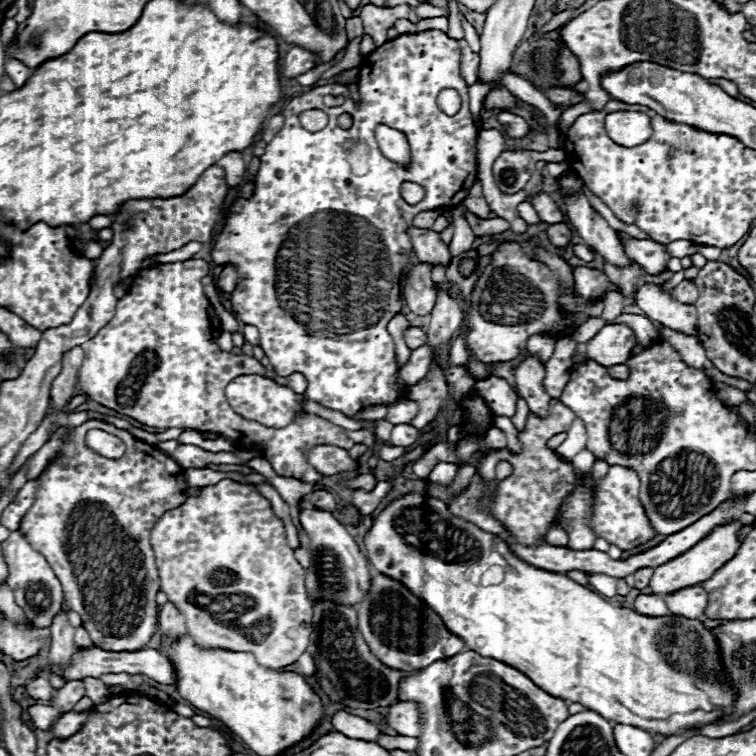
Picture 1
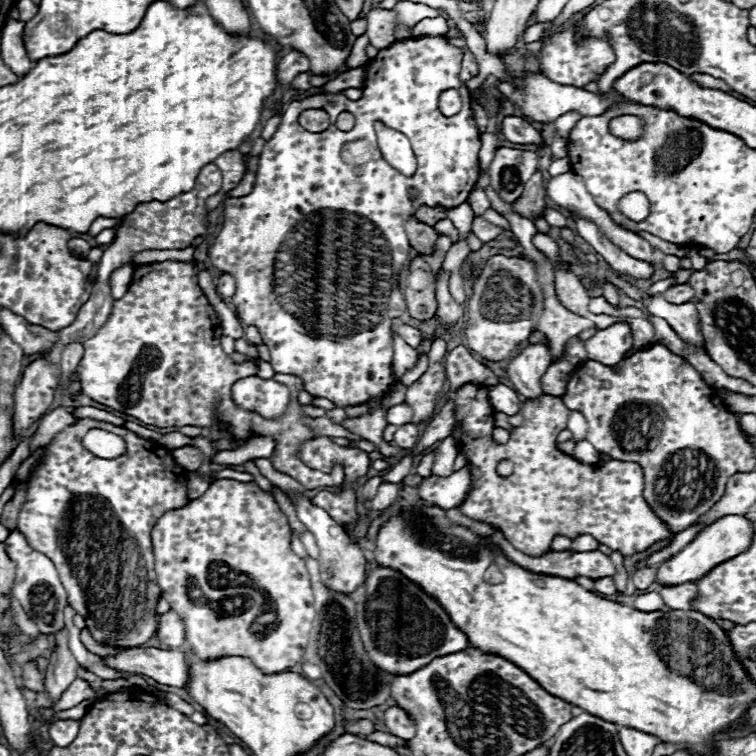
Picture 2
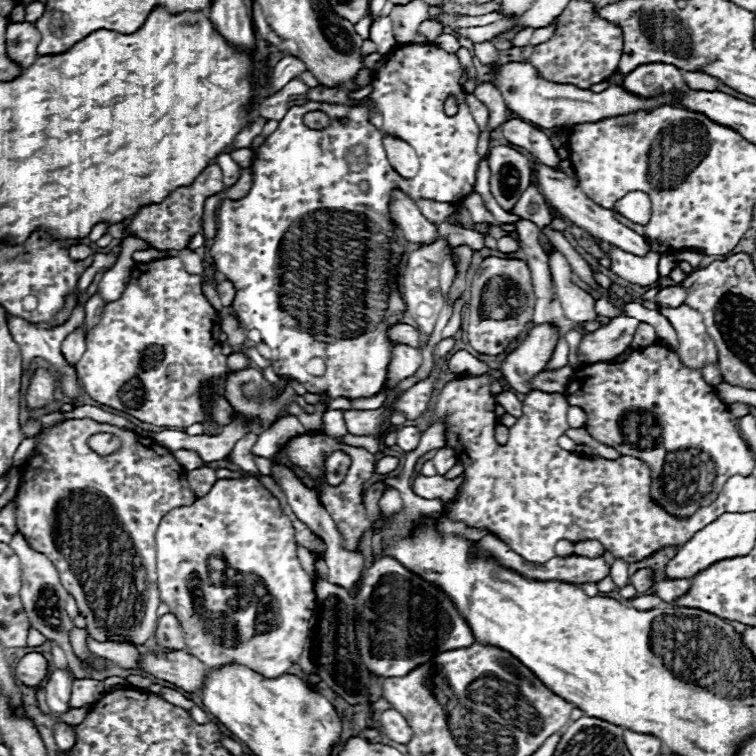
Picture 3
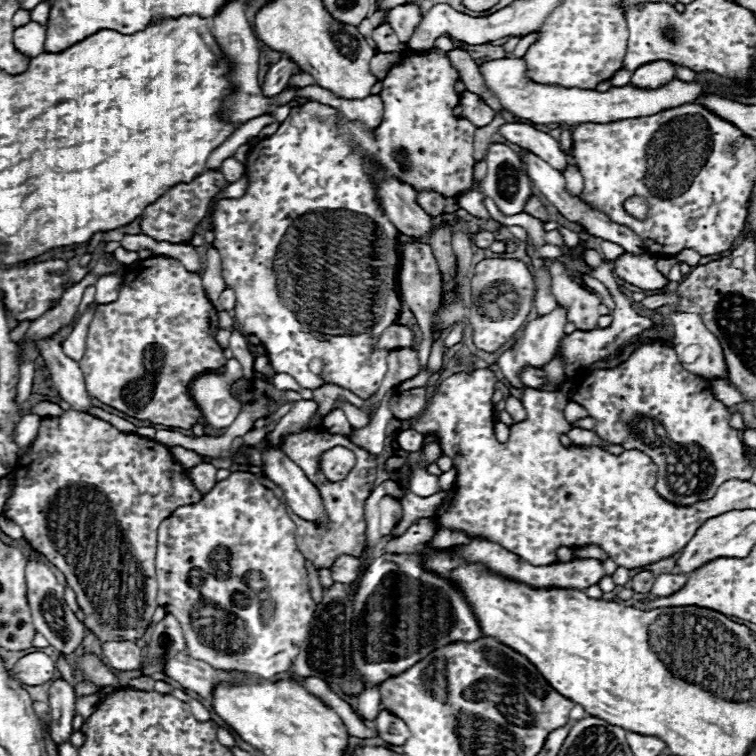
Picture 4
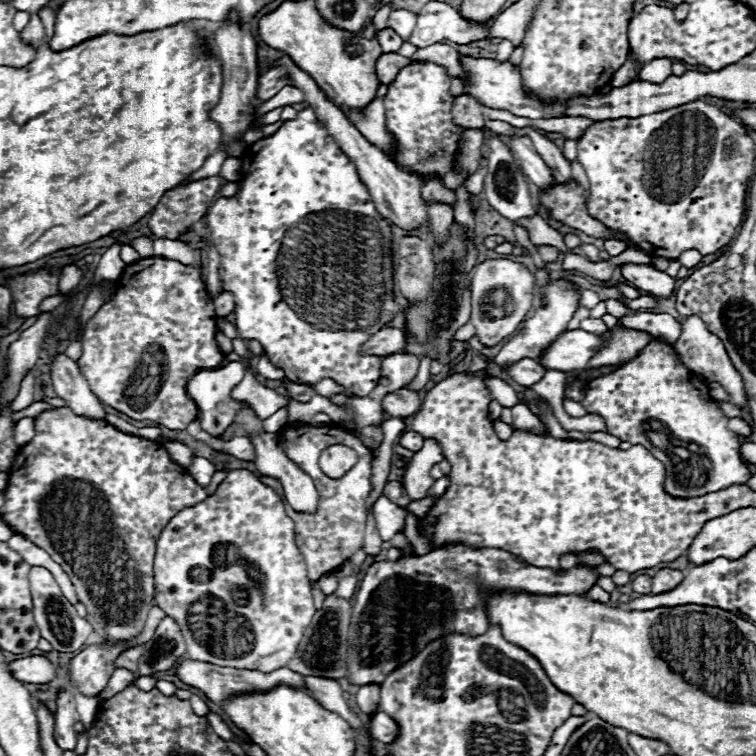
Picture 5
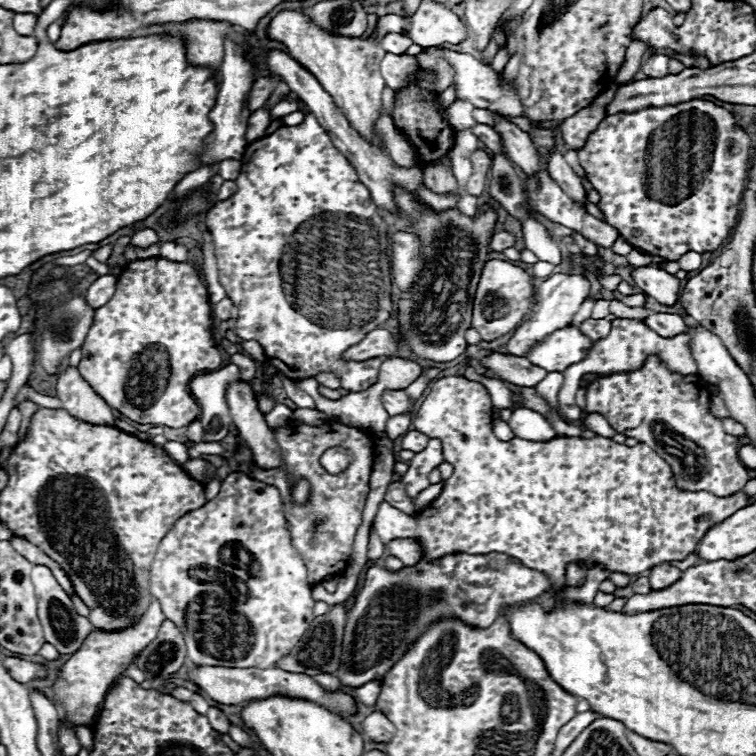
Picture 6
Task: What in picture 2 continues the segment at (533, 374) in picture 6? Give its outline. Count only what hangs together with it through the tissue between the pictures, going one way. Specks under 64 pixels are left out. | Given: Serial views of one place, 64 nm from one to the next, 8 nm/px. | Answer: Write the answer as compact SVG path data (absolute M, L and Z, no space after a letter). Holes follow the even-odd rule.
M560 360L550 364L550 368L542 376L542 392L552 396L562 396L566 392L566 384L570 382L574 366L568 364L568 360Z

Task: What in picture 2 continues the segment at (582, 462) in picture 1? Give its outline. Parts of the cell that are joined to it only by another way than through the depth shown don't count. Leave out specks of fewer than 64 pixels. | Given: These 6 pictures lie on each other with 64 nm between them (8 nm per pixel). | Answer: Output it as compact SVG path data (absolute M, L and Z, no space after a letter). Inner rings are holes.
M588 440L578 442L576 448L574 448L574 452L572 452L572 456L574 456L576 460L584 462L584 464L596 464L596 462L600 462L600 454L598 454L598 450L596 450Z

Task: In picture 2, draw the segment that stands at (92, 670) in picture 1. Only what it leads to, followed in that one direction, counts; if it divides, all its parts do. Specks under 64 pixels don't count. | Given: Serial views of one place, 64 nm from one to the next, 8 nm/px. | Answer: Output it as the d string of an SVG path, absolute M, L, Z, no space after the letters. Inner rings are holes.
M130 648L114 658L104 658L110 668L132 674L146 674L160 684L184 688L190 680L190 664L182 650Z

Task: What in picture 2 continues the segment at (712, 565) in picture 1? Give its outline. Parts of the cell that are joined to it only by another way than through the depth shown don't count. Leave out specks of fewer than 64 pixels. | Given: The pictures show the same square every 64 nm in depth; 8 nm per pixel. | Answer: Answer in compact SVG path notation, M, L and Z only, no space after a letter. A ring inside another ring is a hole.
M726 514L722 518L718 518L714 524L706 526L682 552L678 552L676 556L668 558L664 564L660 564L658 568L658 582L664 586L676 586L676 584L684 584L684 582L694 582L698 578L702 578L704 574L708 574L708 570L712 570L714 566L746 552L752 544L754 538L754 522L740 516L740 514Z

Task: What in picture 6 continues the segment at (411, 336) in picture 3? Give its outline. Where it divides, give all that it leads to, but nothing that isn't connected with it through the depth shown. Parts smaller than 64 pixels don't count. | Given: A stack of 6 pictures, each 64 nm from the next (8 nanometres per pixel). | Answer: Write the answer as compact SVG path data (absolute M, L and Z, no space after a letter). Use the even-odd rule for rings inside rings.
M376 328L368 332L358 344L350 346L342 358L344 360L368 360L374 356L392 356L396 352L396 342L388 330Z

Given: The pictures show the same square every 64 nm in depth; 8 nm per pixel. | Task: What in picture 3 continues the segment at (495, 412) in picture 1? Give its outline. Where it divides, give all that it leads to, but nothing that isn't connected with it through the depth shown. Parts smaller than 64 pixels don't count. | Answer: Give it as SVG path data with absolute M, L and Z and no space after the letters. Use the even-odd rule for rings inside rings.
M506 390L506 392L498 394L498 396L496 396L496 402L498 402L498 404L502 404L502 408L506 410L506 414L516 416L516 418L520 418L520 416L522 416L522 402L518 400L518 396L516 396L514 392Z

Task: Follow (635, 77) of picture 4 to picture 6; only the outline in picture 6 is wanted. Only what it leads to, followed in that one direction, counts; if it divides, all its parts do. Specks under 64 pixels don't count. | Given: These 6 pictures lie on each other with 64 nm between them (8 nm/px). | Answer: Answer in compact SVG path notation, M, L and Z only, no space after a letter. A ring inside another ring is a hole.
M650 54L644 62L642 62L642 72L648 78L662 78L668 74L668 56L664 54Z

